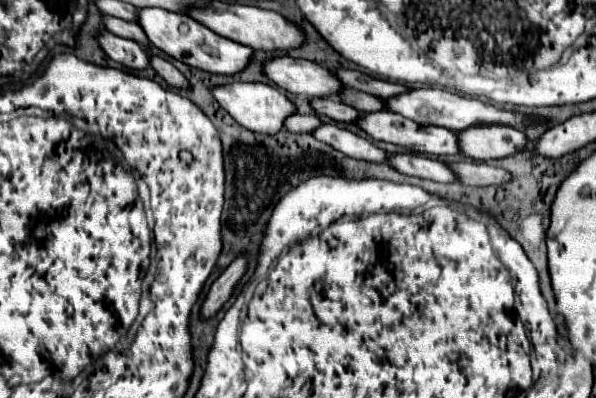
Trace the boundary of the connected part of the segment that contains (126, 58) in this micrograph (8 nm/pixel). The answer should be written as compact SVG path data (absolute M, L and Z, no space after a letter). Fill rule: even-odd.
M101 32L99 44L107 52L107 56L131 70L145 70L149 66L147 52L137 46L137 42L129 42L127 38L117 38L111 32Z

